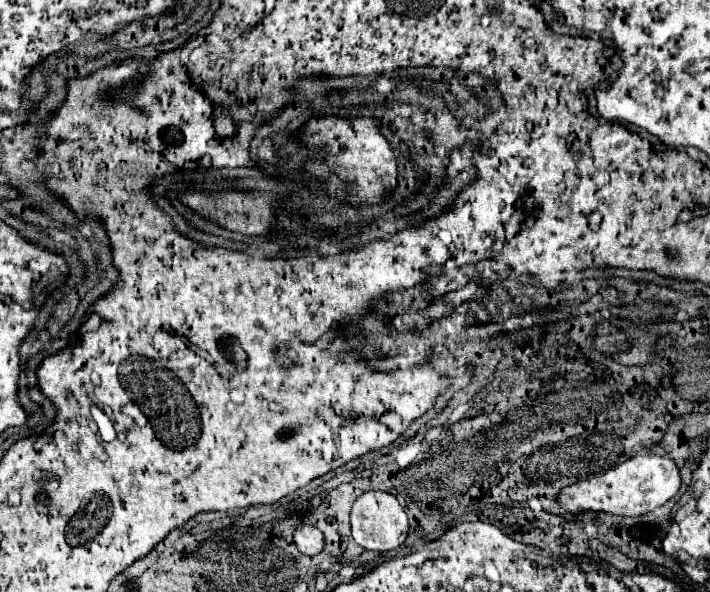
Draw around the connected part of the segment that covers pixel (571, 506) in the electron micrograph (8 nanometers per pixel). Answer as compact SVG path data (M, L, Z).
M639 454L603 474L595 474L587 480L561 488L557 494L557 502L571 514L605 512L615 516L641 516L663 506L673 494L677 494L679 482L679 470L673 460L655 454Z

